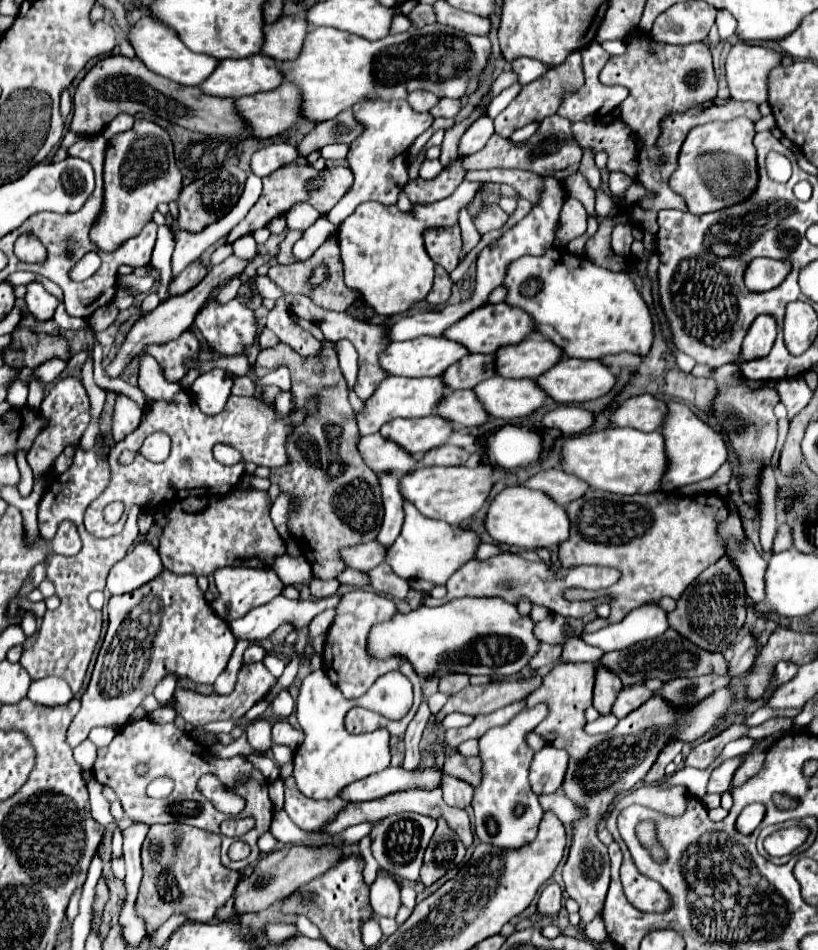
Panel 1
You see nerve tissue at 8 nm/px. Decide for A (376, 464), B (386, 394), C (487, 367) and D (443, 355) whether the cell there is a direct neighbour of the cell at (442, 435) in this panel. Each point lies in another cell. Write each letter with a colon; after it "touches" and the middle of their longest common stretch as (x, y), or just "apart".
A: touches (397, 444)
B: touches (405, 418)
C: apart
D: apart

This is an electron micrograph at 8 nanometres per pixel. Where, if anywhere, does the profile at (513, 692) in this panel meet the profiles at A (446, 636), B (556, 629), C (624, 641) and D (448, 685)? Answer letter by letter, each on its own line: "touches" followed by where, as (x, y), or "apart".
A: touches (504, 678)
B: apart
C: apart
D: touches (459, 690)

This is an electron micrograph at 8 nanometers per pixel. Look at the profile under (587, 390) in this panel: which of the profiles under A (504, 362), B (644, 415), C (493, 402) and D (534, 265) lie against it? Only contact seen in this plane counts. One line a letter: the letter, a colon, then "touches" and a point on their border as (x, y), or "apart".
A: touches (547, 370)
B: apart
C: touches (540, 389)
D: touches (583, 358)

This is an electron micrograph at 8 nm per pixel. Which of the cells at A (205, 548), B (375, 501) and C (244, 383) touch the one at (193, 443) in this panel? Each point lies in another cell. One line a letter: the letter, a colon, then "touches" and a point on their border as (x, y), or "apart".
A: touches (223, 494)
B: touches (294, 427)
C: touches (242, 395)

